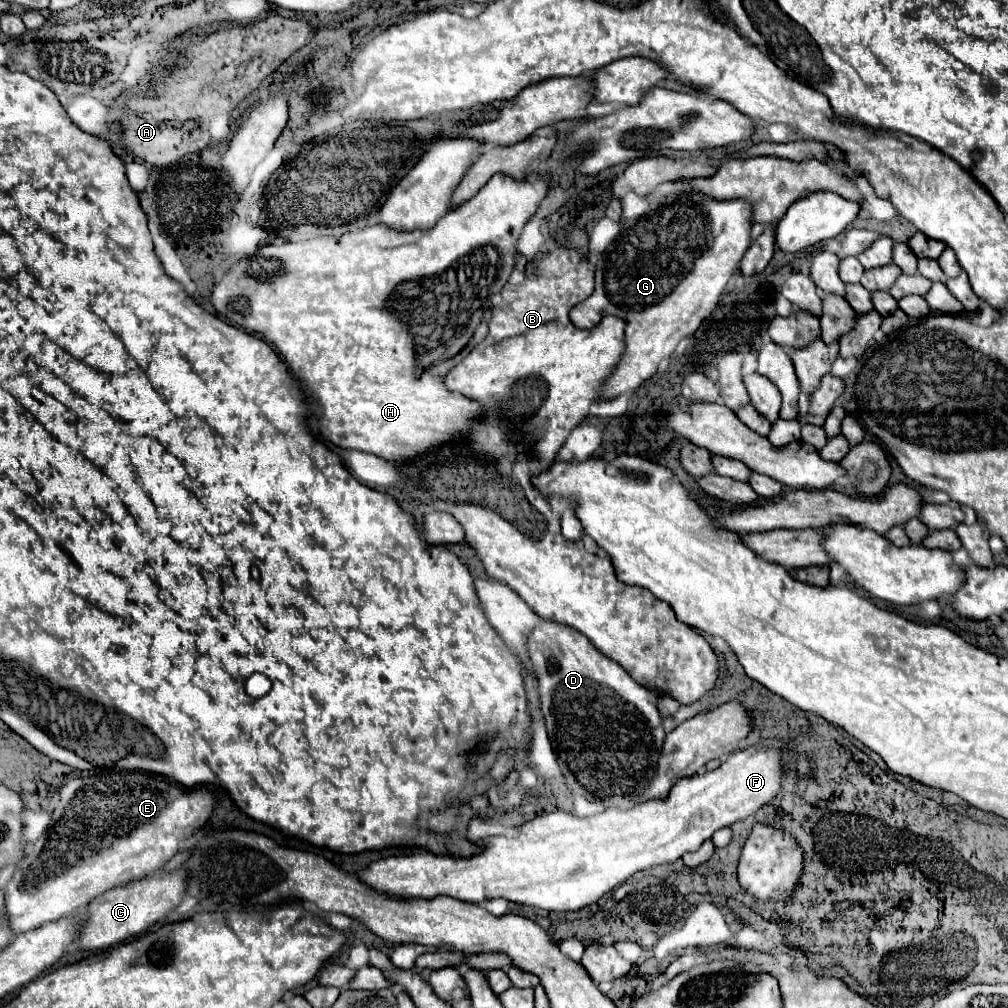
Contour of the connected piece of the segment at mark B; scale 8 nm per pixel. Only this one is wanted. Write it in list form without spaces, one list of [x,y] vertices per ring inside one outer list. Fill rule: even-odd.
[[[555,250],[543,254],[537,272],[525,278],[525,282],[515,284],[515,288],[511,284],[505,286],[501,292],[503,302],[493,308],[487,338],[445,378],[447,390],[483,404],[481,422],[475,424],[477,430],[473,430],[469,442],[463,440],[457,446],[443,446],[413,462],[401,464],[411,486],[399,484],[399,488],[409,490],[409,494],[417,492],[417,498],[435,510],[451,512],[463,526],[467,542],[481,556],[485,572],[511,586],[541,618],[567,624],[585,634],[601,654],[621,664],[637,684],[655,696],[671,696],[687,706],[703,698],[717,682],[719,658],[707,640],[679,622],[671,606],[651,592],[619,582],[607,556],[589,554],[581,540],[565,540],[559,518],[553,516],[549,502],[531,488],[529,480],[531,474],[547,470],[571,430],[589,414],[591,404],[599,402],[601,384],[613,374],[625,352],[625,322],[621,318],[603,316],[591,330],[581,330],[569,320],[569,310],[593,294],[593,272],[593,264],[579,250]],[[525,438],[527,448],[535,450],[535,458],[525,456]]]

